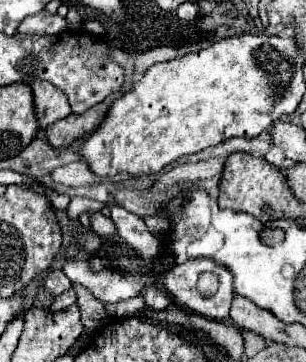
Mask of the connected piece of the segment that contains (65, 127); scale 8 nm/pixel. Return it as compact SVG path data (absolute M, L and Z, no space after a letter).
M118 94L108 96L104 102L88 108L88 114L70 114L68 118L54 122L46 128L46 140L52 148L66 148L74 144L74 140L82 140L90 136L106 118L112 102Z

